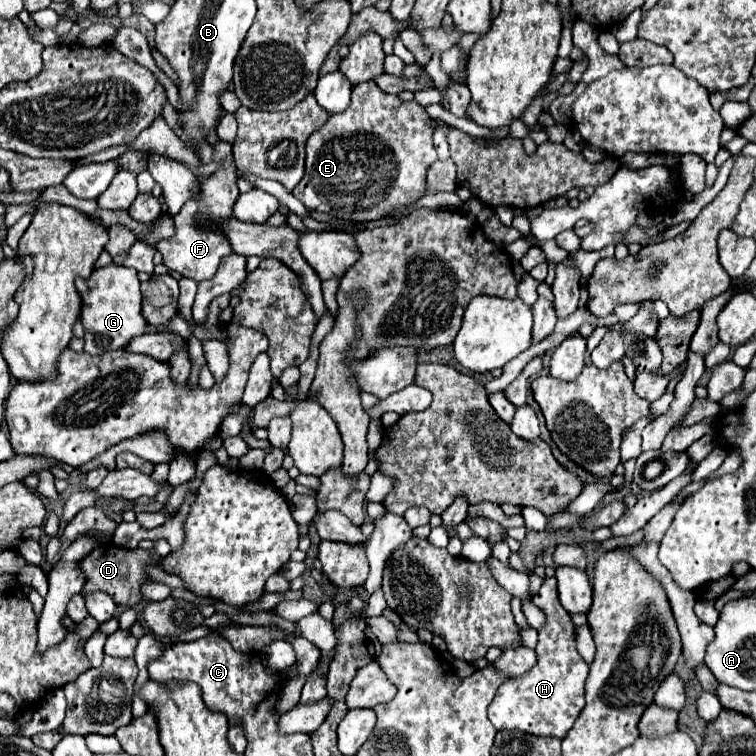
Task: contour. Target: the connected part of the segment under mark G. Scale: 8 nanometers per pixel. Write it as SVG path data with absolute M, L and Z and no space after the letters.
M106 265L94 269L84 287L82 295L82 325L86 329L84 351L90 355L102 355L108 349L126 349L130 339L146 333L146 319L142 317L142 291L134 269L120 265Z

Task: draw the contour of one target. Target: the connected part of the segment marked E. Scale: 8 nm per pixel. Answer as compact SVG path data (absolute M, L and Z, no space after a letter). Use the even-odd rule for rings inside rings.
M374 81L352 89L350 107L328 119L306 143L306 173L292 195L308 209L328 213L348 221L378 221L400 207L416 203L426 195L426 171L438 159L432 145L432 119L416 101L402 101L398 95L384 93Z

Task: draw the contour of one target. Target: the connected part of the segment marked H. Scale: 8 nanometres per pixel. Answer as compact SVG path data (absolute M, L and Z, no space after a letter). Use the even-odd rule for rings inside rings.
M548 577L542 583L540 591L532 597L532 603L546 615L546 623L538 631L536 665L524 675L502 683L498 695L488 707L488 719L498 731L516 729L528 735L562 739L584 709L584 681L588 677L590 667L576 651L576 627L558 601L554 577Z

